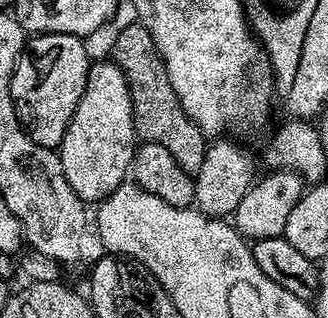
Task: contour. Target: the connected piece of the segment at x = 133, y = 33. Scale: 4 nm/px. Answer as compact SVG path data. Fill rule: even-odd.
M139 22L132 23L114 38L111 60L125 75L129 87L134 133L146 144L163 146L163 150L168 150L171 158L175 158L175 162L183 166L188 176L196 178L199 166L203 166L207 137L181 109L181 103L177 101L171 78L167 78L167 70L163 66L161 55L155 50L151 34Z

